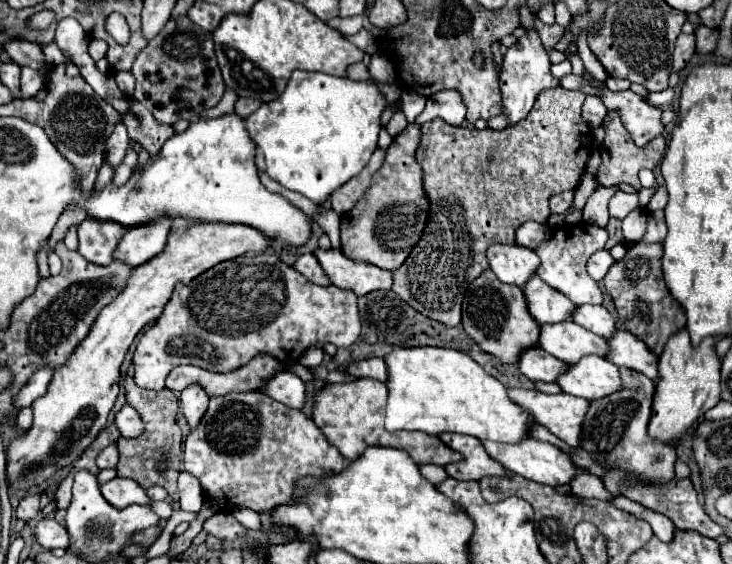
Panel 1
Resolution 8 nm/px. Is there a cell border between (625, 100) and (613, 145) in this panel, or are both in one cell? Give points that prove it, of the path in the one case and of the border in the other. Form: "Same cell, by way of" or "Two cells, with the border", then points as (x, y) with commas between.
Two cells, with the border (607, 112), (618, 112), (622, 125), (624, 125), (626, 131), (628, 131), (638, 147), (643, 147), (652, 139), (662, 135)

